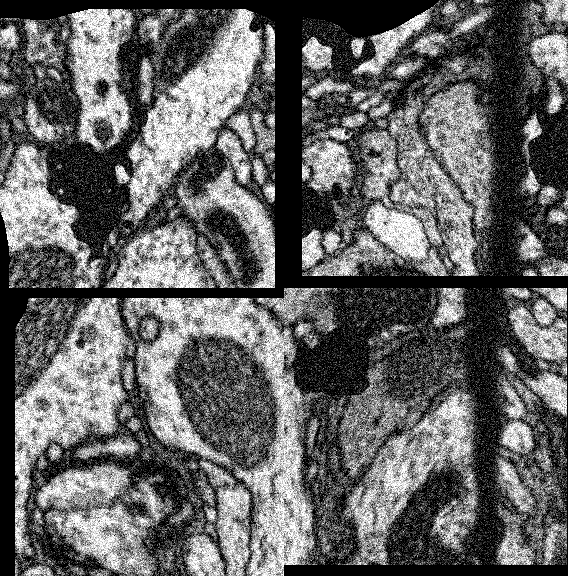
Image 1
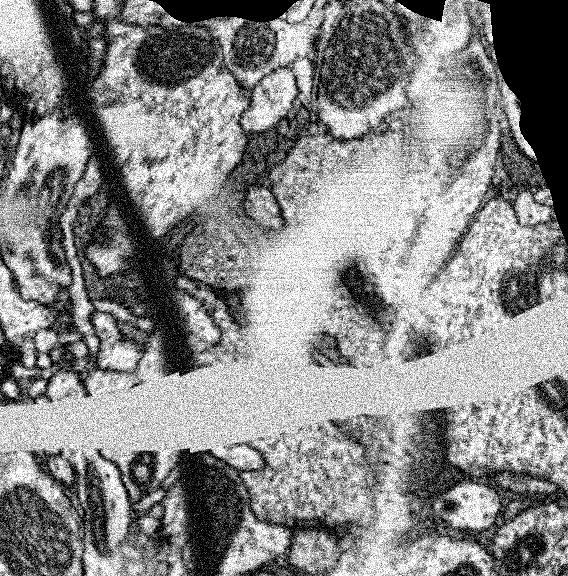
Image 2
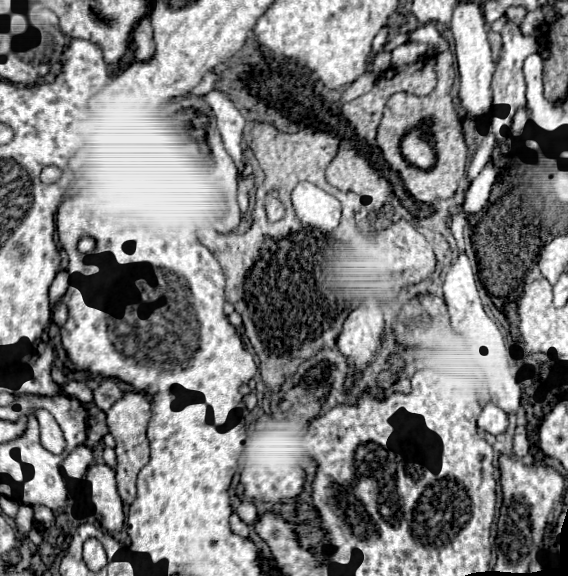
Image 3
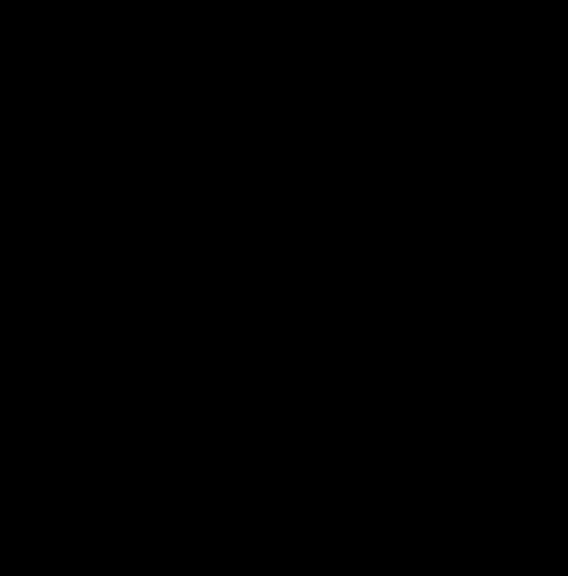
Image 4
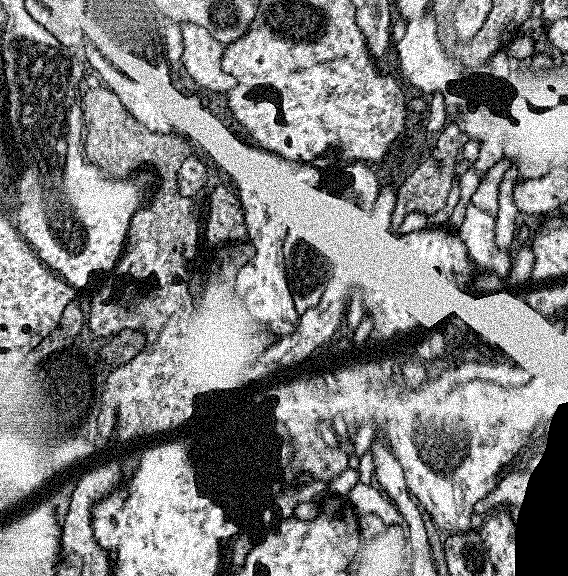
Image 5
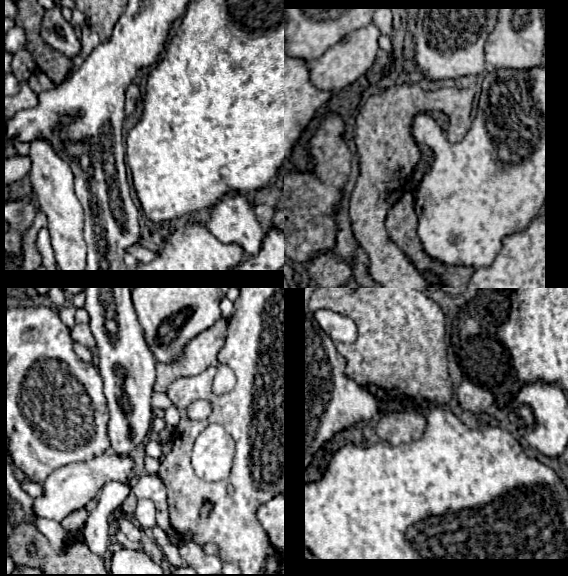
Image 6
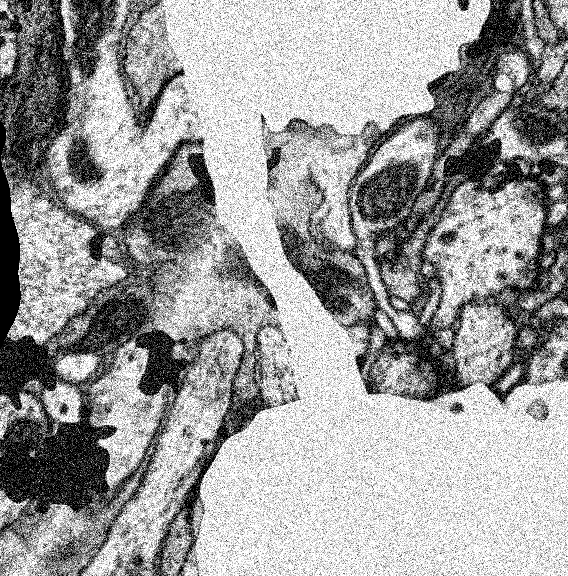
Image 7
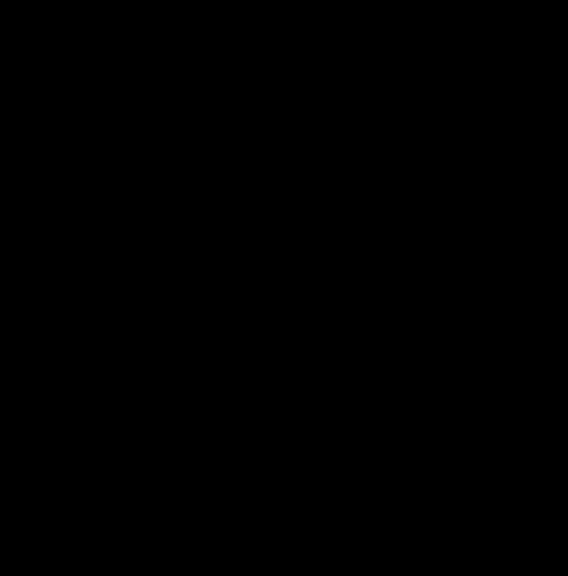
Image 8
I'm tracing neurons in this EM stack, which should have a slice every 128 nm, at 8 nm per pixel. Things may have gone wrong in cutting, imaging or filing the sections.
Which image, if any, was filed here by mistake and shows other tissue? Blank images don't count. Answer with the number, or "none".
none

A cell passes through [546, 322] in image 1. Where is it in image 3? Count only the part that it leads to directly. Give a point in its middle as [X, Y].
[563, 290]

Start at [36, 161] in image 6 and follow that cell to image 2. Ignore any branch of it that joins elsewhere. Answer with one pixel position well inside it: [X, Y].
[22, 319]

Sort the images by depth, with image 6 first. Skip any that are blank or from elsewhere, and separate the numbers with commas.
6, 2, 5, 7, 3, 1

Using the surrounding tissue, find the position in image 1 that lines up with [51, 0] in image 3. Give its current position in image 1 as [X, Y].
[61, 65]

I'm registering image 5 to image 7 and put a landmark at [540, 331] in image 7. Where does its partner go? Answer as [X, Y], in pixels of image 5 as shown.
[422, 376]

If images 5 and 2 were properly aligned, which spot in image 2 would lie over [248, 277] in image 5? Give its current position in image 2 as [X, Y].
[189, 299]

